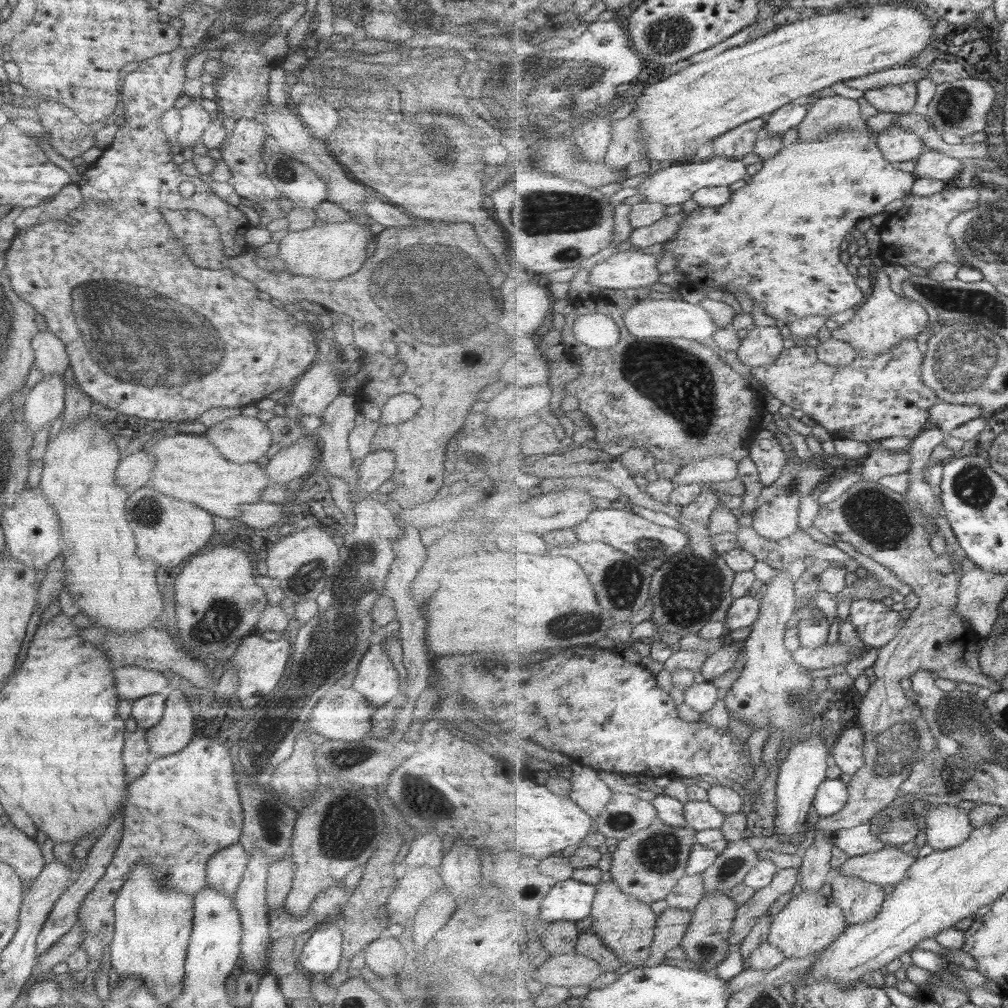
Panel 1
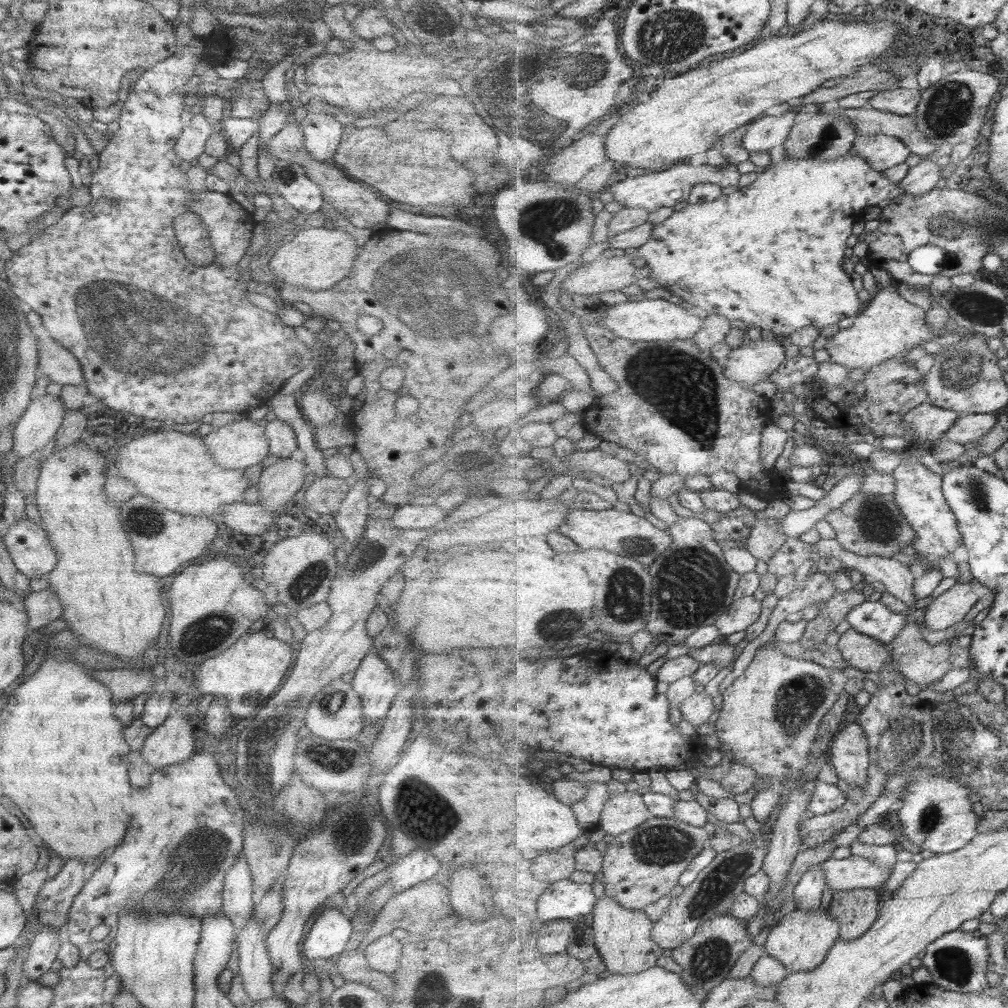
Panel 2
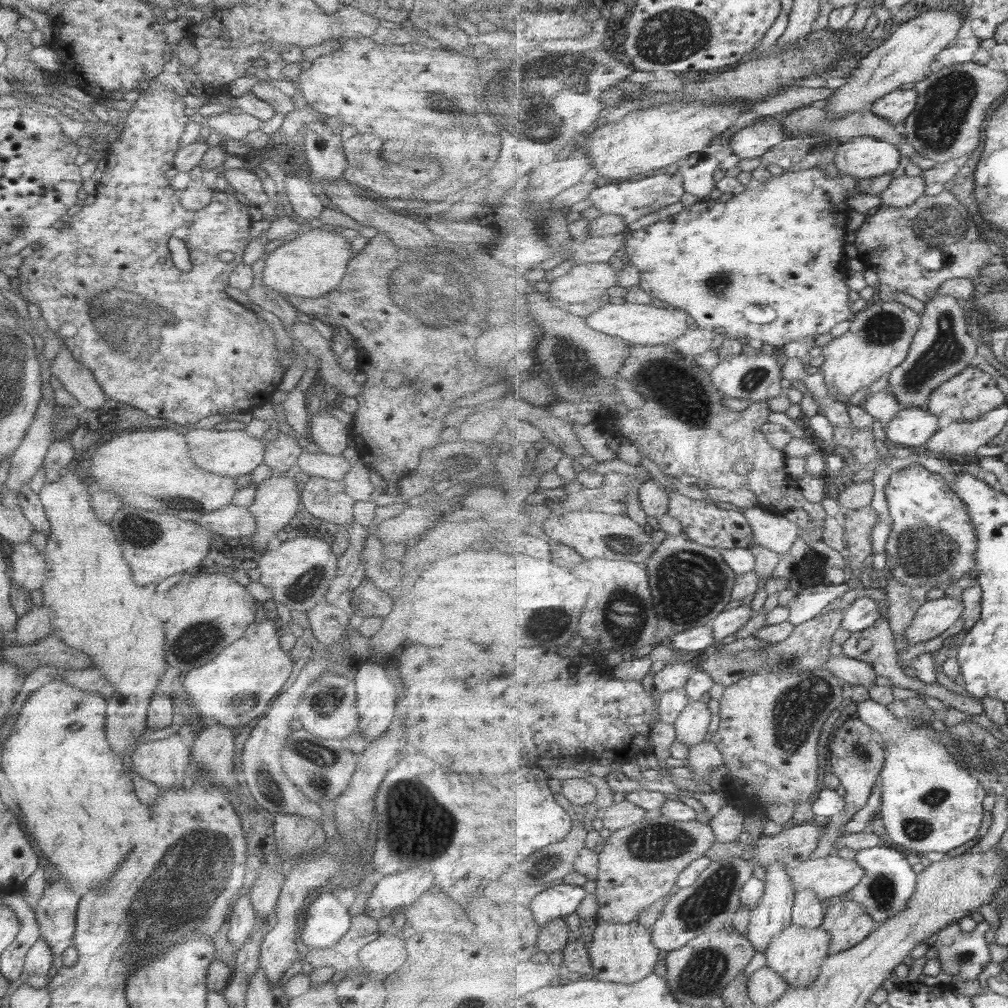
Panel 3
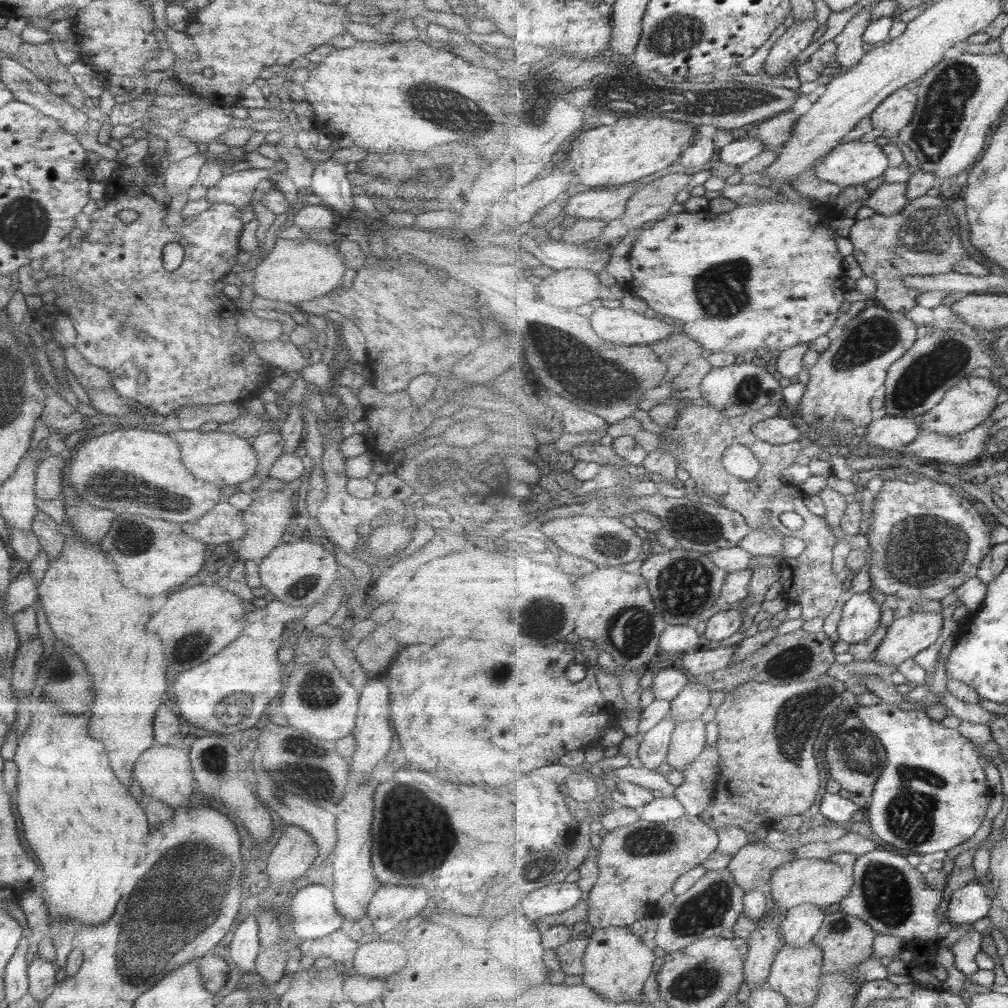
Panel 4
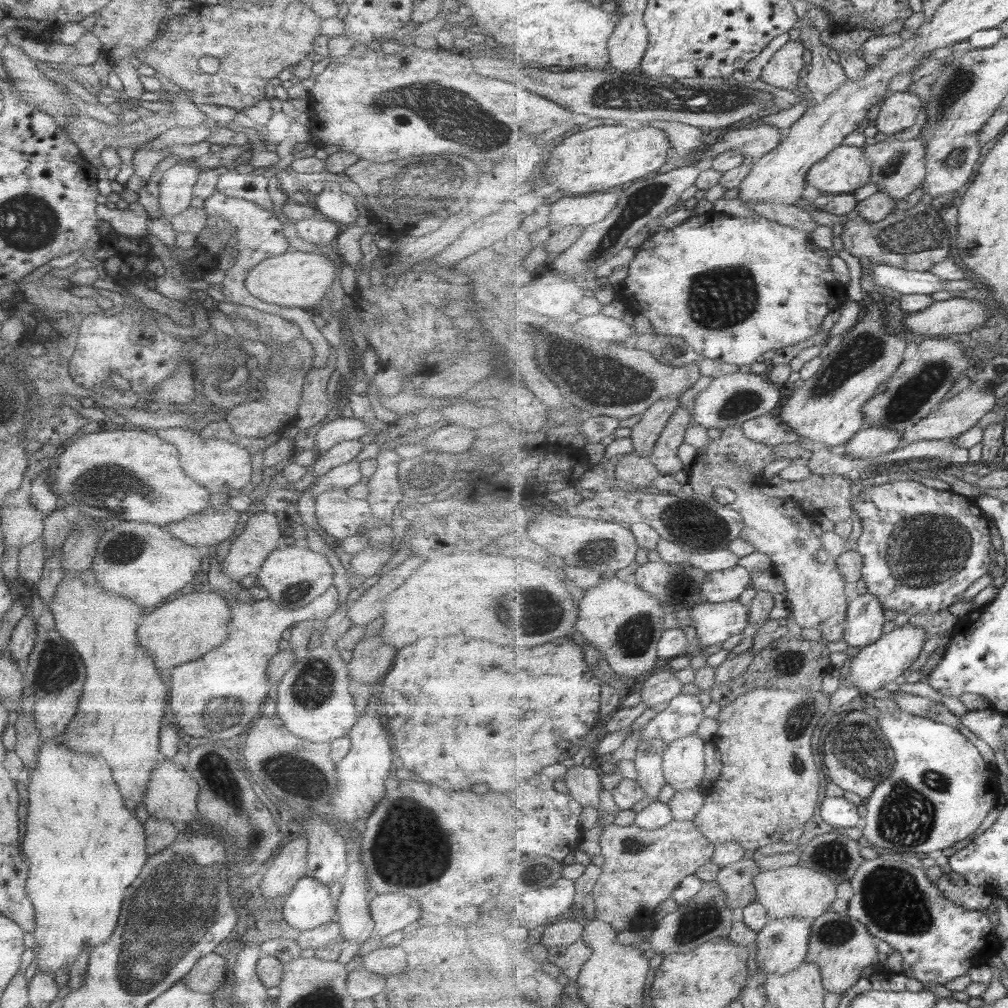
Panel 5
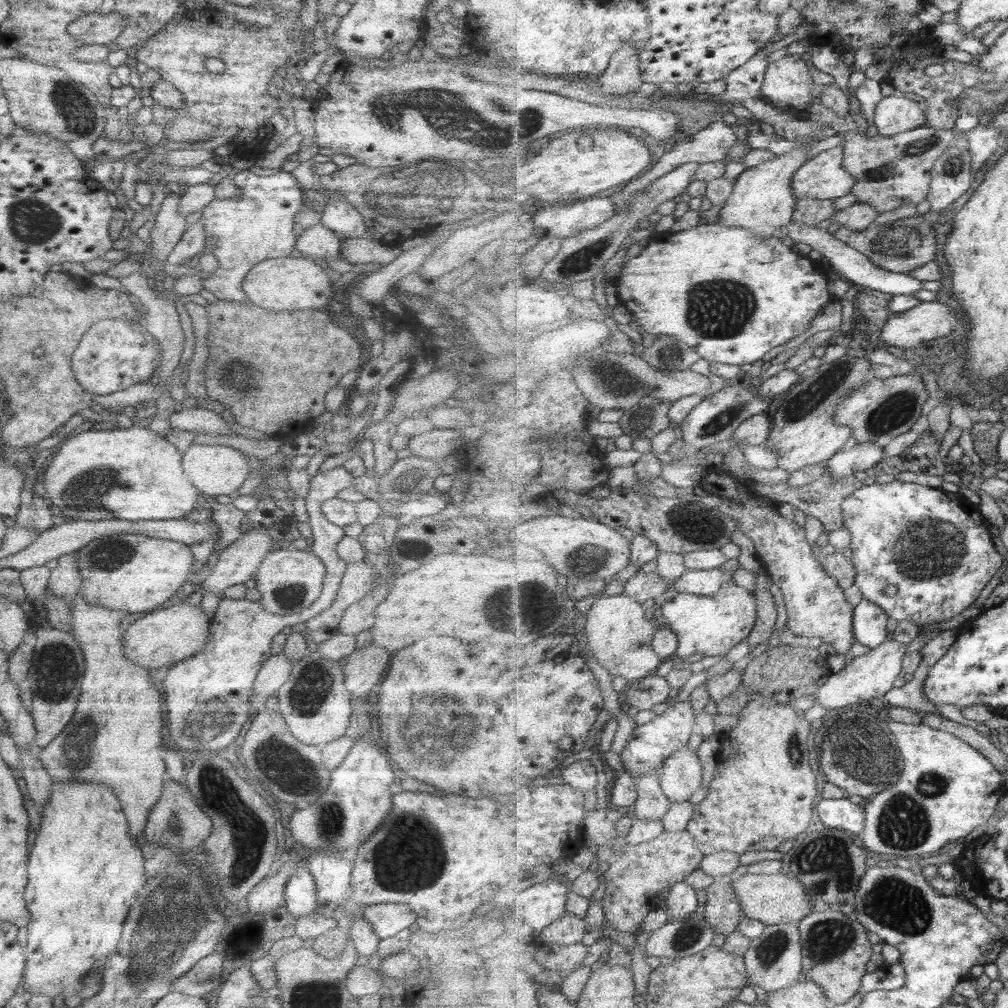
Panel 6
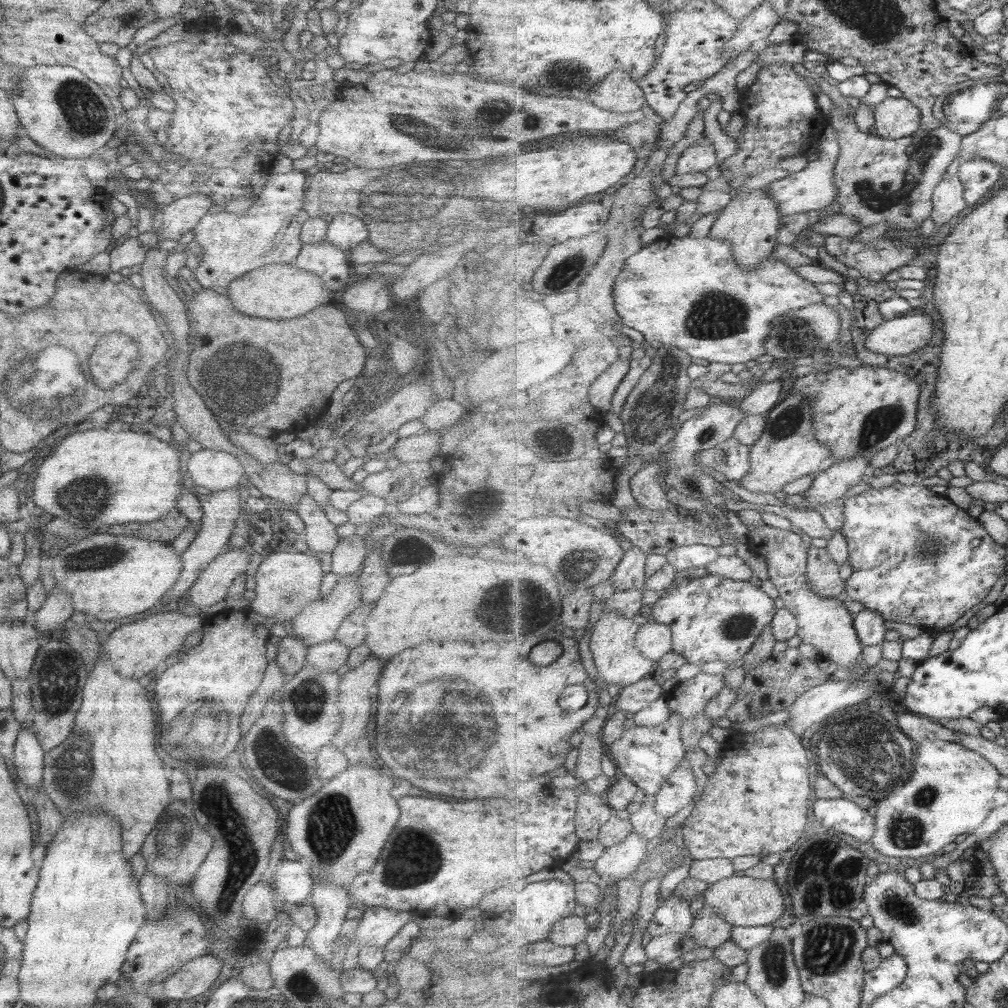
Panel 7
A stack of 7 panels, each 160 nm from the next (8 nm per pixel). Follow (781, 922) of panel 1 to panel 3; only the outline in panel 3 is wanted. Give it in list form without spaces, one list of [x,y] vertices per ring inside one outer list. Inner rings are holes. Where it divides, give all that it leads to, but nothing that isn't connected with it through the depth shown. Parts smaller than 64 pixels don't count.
[[[792,923],[785,929],[766,950],[765,956],[769,968],[772,968],[779,976],[782,976],[790,986],[807,988],[811,986],[822,973],[824,962],[828,958],[832,948],[832,936],[822,927],[805,928],[804,925]]]

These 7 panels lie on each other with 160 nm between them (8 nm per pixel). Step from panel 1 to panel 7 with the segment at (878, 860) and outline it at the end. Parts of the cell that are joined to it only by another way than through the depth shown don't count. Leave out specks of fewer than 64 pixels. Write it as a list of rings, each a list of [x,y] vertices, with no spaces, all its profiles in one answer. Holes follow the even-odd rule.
[[[747,875],[730,876],[710,885],[703,894],[705,906],[714,906],[720,915],[734,926],[767,926],[785,914],[785,896],[781,886],[771,880],[759,880]]]

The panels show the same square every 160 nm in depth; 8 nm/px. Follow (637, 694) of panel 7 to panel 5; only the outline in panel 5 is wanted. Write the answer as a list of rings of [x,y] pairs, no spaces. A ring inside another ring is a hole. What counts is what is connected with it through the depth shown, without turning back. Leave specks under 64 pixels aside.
[[[664,669],[647,677],[642,684],[640,698],[641,702],[654,709],[663,702],[671,704],[675,697],[681,695],[681,690],[683,690],[683,683],[676,674]]]

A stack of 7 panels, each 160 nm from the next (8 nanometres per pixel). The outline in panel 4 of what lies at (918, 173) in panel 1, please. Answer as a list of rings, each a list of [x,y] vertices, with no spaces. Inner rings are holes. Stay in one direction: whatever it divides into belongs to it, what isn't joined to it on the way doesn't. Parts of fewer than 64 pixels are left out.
[[[907,182],[882,183],[863,204],[877,214],[893,216],[899,214],[910,201],[907,198],[907,191]]]

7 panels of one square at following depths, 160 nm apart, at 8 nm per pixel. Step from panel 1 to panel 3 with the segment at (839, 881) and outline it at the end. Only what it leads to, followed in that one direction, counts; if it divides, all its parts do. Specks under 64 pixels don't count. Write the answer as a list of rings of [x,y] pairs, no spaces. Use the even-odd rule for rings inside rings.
[[[850,895],[836,899],[834,904],[827,908],[821,926],[827,932],[830,932],[832,936],[832,948],[830,954],[837,954],[838,952],[849,950],[850,948],[861,944],[861,942],[869,938],[871,933],[879,926],[879,923],[865,910],[865,907],[862,904],[846,897],[850,897]]]

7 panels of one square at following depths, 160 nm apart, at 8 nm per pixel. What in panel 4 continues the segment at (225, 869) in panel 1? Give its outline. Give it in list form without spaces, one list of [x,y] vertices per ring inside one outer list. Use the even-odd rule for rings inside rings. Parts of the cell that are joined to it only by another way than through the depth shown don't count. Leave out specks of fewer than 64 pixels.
[[[252,914],[239,923],[230,940],[227,947],[232,963],[243,974],[254,972],[254,960],[260,948],[258,946],[258,924]]]

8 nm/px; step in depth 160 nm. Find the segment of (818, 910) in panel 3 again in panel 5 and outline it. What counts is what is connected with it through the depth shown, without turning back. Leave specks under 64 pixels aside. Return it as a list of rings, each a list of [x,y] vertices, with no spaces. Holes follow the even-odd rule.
[[[815,917],[785,918],[772,919],[759,932],[755,942],[756,945],[756,962],[758,968],[766,970],[768,975],[787,974],[797,970],[809,954],[809,943]]]

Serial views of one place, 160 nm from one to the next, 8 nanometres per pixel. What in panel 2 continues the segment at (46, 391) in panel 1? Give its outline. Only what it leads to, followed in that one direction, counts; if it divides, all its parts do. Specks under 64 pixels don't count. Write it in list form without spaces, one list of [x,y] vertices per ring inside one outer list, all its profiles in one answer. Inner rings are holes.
[[[45,393],[30,400],[27,408],[12,427],[12,447],[16,460],[25,458],[41,450],[49,440],[54,438],[64,410],[59,396]]]

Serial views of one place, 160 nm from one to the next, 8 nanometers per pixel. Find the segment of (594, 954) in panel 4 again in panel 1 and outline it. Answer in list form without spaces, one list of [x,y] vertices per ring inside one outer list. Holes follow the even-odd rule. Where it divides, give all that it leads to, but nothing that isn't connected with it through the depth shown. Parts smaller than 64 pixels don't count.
[[[611,879],[596,885],[596,897],[590,916],[593,919],[591,930],[616,952],[624,964],[642,967],[651,958],[658,916],[649,904],[625,894]]]

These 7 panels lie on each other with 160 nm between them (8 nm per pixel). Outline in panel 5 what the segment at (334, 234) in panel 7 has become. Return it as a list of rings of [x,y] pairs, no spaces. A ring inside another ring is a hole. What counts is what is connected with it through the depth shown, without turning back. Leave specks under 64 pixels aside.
[[[324,181],[324,184],[323,189],[314,196],[312,207],[316,212],[323,215],[327,221],[333,222],[340,228],[344,228],[348,224],[353,224],[357,218],[357,209],[355,209],[355,204],[351,196],[343,192],[338,183],[334,181]]]

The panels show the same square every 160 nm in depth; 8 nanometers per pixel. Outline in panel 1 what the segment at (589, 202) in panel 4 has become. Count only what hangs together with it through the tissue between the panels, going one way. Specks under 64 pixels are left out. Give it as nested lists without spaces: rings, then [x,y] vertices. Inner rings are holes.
[[[717,156],[705,160],[693,159],[692,162],[672,164],[662,170],[653,170],[642,183],[637,185],[638,192],[643,194],[644,200],[651,203],[661,203],[665,206],[683,204],[694,198],[696,190],[705,187],[731,186],[743,180],[747,174],[747,165],[739,159]]]

